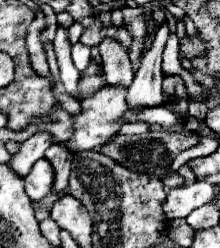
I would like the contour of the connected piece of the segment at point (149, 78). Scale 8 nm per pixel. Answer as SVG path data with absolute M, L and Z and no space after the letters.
M164 22L158 32L156 32L156 38L154 38L154 44L150 50L146 50L142 56L140 56L140 66L134 74L134 80L128 88L128 104L132 106L158 106L162 100L164 100L164 94L162 94L162 80L164 80L164 74L162 74L162 52L164 52L164 46L166 46L166 40L168 40L168 24Z

